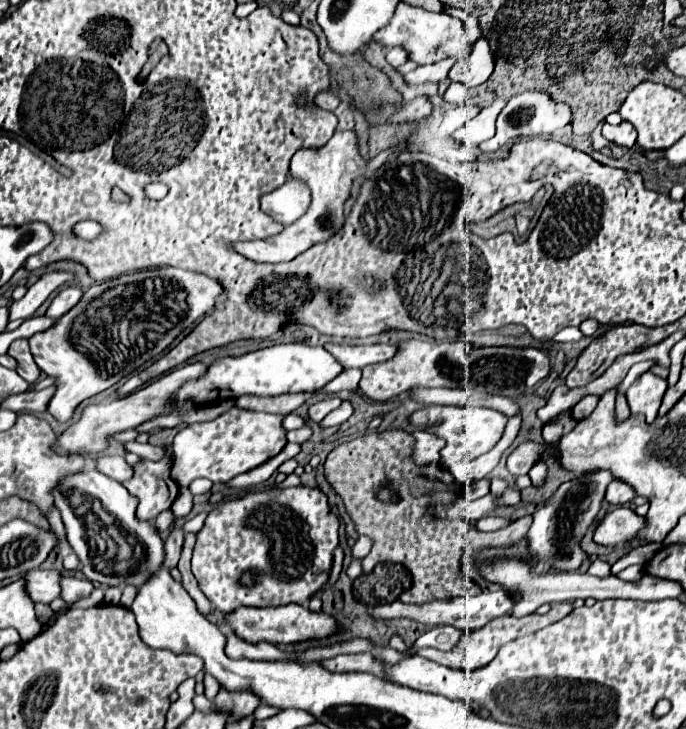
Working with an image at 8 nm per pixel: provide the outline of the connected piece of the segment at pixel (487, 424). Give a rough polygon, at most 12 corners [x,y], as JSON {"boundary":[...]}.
{"boundary":[[430,405],[416,411],[446,441],[448,459],[476,459],[508,417],[486,407]]}

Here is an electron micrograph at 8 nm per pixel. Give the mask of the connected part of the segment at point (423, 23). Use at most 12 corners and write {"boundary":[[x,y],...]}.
{"boundary":[[398,3],[374,33],[418,65],[466,57],[462,21]]}

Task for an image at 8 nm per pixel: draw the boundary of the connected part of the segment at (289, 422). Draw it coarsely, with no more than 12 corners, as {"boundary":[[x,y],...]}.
{"boundary":[[294,413],[287,415],[283,427],[295,430],[306,426],[308,420]]}

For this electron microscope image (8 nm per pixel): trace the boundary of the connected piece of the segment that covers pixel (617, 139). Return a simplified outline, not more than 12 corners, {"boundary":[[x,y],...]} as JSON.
{"boundary":[[604,123],[602,135],[618,147],[636,143],[636,129],[628,123]]}

